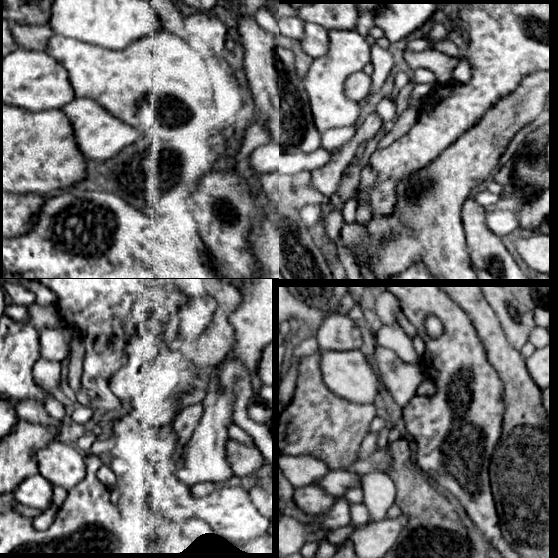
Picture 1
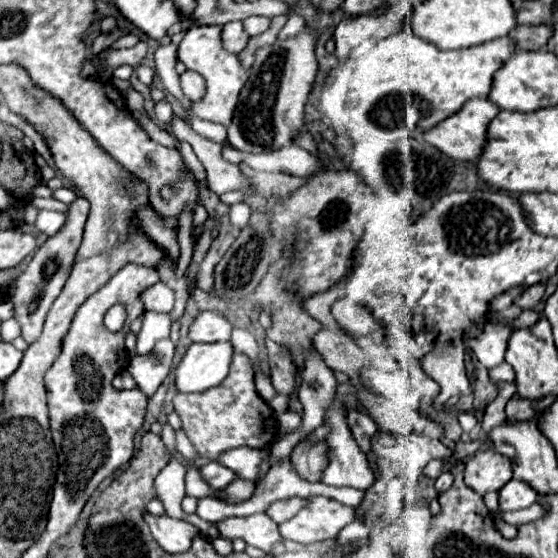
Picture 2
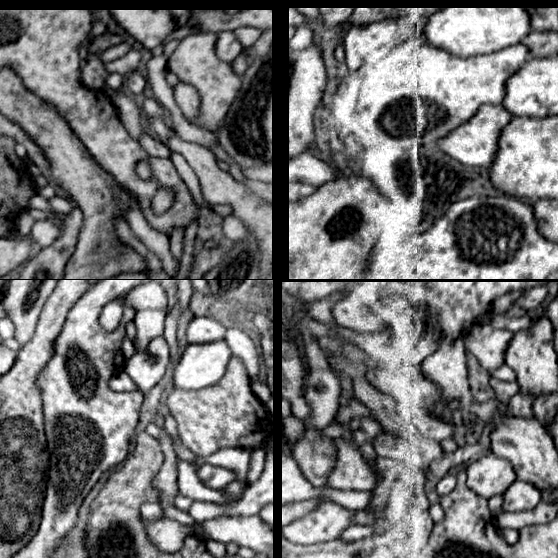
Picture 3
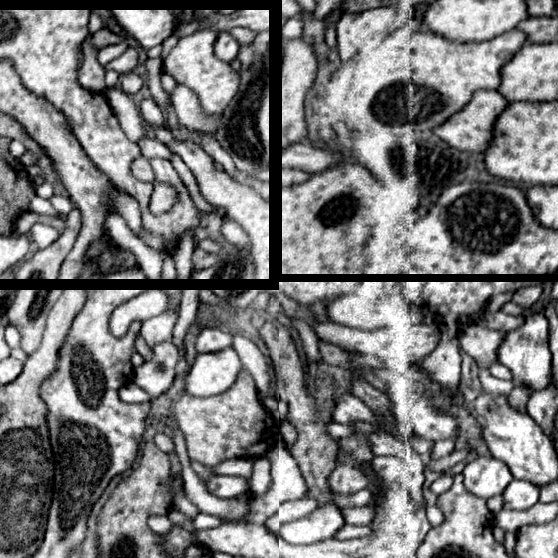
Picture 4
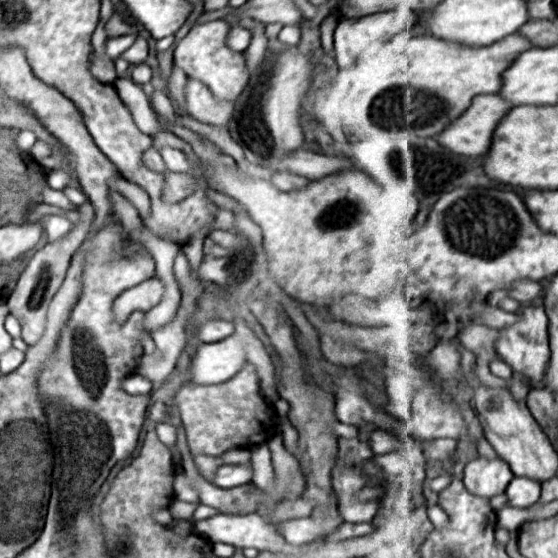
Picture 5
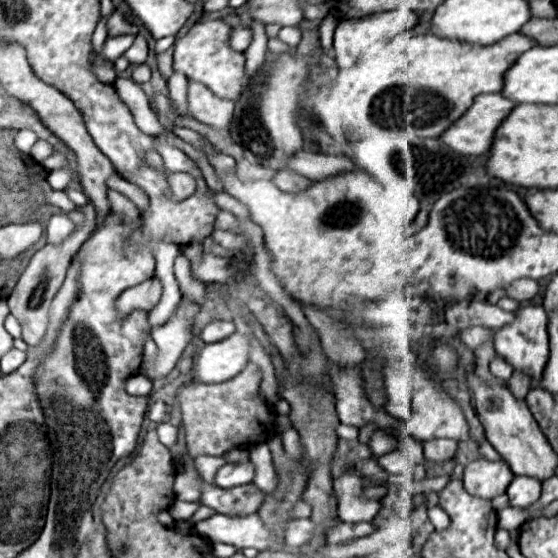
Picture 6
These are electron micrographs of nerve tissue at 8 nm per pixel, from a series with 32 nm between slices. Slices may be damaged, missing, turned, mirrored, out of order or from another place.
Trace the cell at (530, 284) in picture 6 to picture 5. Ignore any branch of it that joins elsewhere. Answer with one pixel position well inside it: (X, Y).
(525, 292)

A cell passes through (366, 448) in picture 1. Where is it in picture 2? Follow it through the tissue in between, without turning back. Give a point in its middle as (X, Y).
(183, 444)

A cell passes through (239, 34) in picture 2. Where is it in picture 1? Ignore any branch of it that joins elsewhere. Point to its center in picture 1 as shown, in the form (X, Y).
(314, 44)

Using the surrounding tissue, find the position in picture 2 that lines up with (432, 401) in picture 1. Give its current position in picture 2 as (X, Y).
(115, 394)

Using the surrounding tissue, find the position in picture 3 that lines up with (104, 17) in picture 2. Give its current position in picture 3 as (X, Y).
(97, 26)

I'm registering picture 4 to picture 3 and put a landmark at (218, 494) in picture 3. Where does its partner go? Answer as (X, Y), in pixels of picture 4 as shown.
(224, 503)

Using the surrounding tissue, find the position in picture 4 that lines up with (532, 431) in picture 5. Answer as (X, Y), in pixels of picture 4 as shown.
(532, 433)

